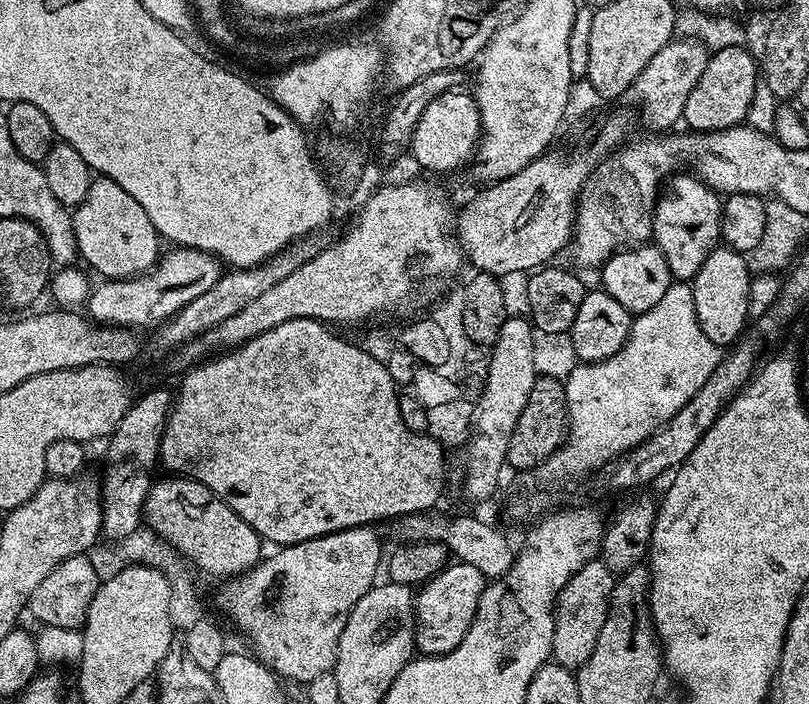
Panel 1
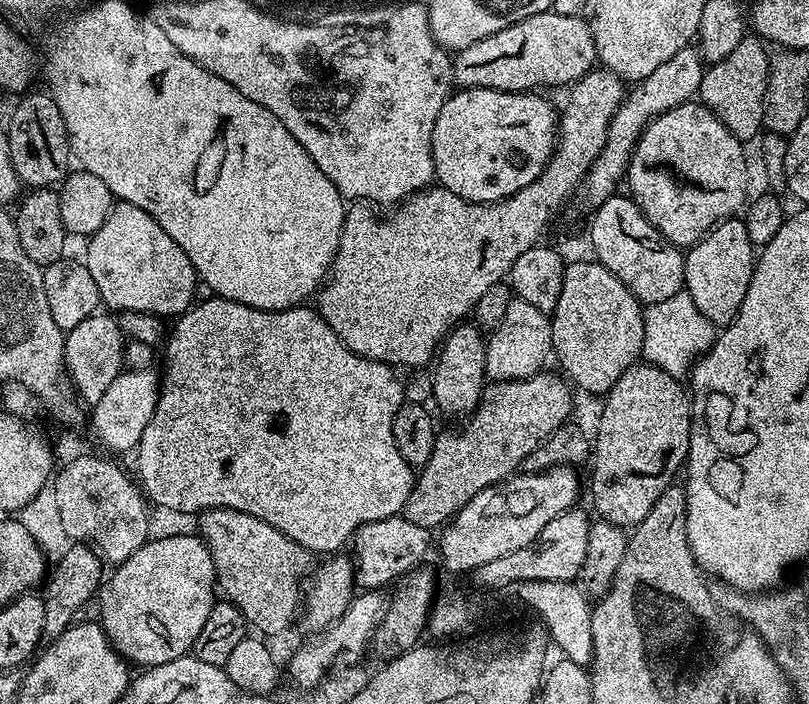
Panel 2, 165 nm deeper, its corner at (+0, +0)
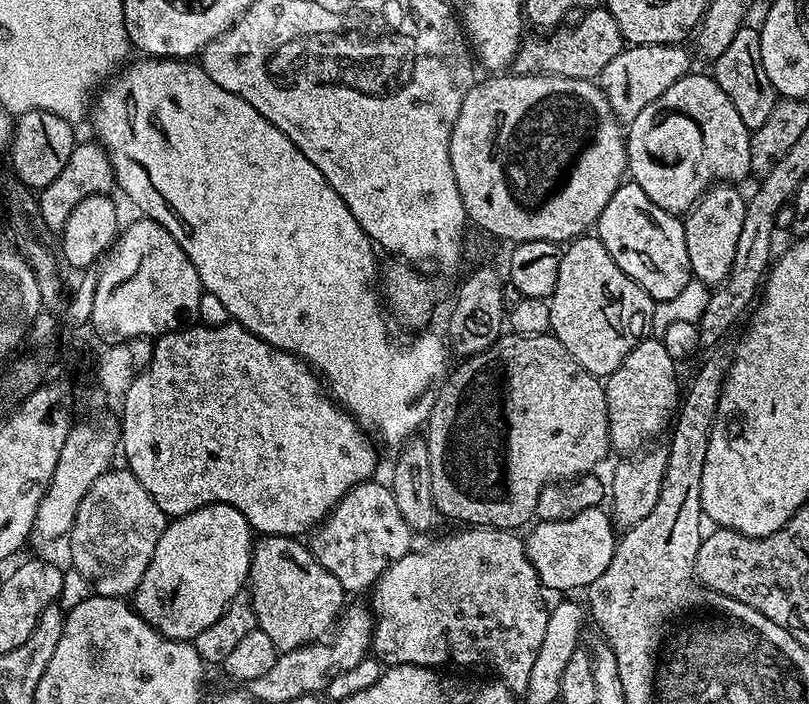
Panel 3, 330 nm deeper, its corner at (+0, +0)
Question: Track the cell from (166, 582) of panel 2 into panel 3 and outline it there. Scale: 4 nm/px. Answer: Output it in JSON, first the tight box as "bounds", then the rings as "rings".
{"bounds":[134,504,254,641],"rings":[[[207,504],[185,516],[177,516],[165,527],[158,546],[154,546],[154,558],[142,574],[134,593],[136,613],[150,626],[154,626],[171,640],[195,641],[206,626],[218,622],[226,606],[245,587],[252,561],[254,529],[234,506],[229,504]]]}

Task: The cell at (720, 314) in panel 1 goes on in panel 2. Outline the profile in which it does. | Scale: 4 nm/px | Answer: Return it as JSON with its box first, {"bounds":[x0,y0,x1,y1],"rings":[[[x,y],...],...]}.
{"bounds":[684,218,754,326],"rings":[[[729,218],[721,220],[698,243],[684,252],[684,288],[694,298],[694,306],[706,314],[709,322],[717,326],[731,324],[742,306],[742,298],[746,298],[746,290],[750,286],[754,267],[754,245],[750,242],[750,234],[746,234],[743,219]]]}

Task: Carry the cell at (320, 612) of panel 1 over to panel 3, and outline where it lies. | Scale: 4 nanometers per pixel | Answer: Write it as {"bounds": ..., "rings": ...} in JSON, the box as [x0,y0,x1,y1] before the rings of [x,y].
{"bounds":[426,334,610,530],"rings":[[[501,334],[496,341],[481,353],[461,359],[460,365],[453,367],[444,377],[442,386],[434,398],[434,406],[428,415],[426,425],[426,439],[428,453],[430,454],[430,478],[432,479],[432,500],[436,503],[437,513],[441,517],[449,516],[452,520],[465,520],[468,526],[481,528],[507,528],[520,530],[524,523],[536,515],[536,503],[538,494],[550,484],[579,478],[591,473],[604,460],[604,455],[609,455],[610,445],[608,442],[608,407],[606,406],[606,394],[604,384],[597,377],[590,375],[558,342],[558,338],[551,334],[539,336],[521,336],[519,334]]]}

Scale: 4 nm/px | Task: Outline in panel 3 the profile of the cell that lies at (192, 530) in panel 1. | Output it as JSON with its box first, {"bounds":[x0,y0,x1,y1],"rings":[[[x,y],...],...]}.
{"bounds":[246,535,346,653],"rings":[[[261,535],[252,545],[246,591],[252,598],[256,627],[270,637],[277,653],[327,637],[346,604],[346,593],[338,578],[316,561],[307,543],[300,543],[304,542],[291,536]]]}

